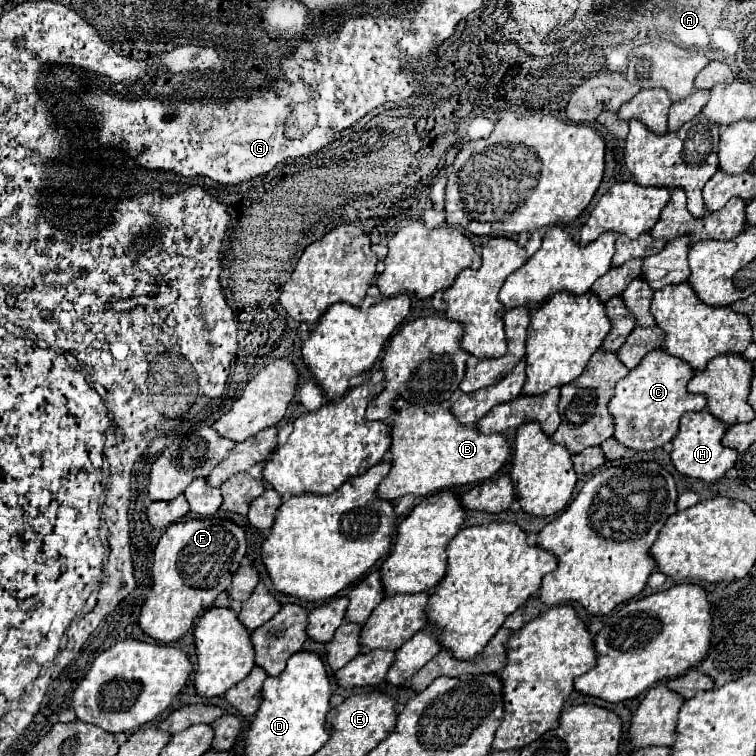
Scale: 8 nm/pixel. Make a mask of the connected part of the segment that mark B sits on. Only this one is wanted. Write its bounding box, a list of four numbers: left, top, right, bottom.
[378,398,512,502]

